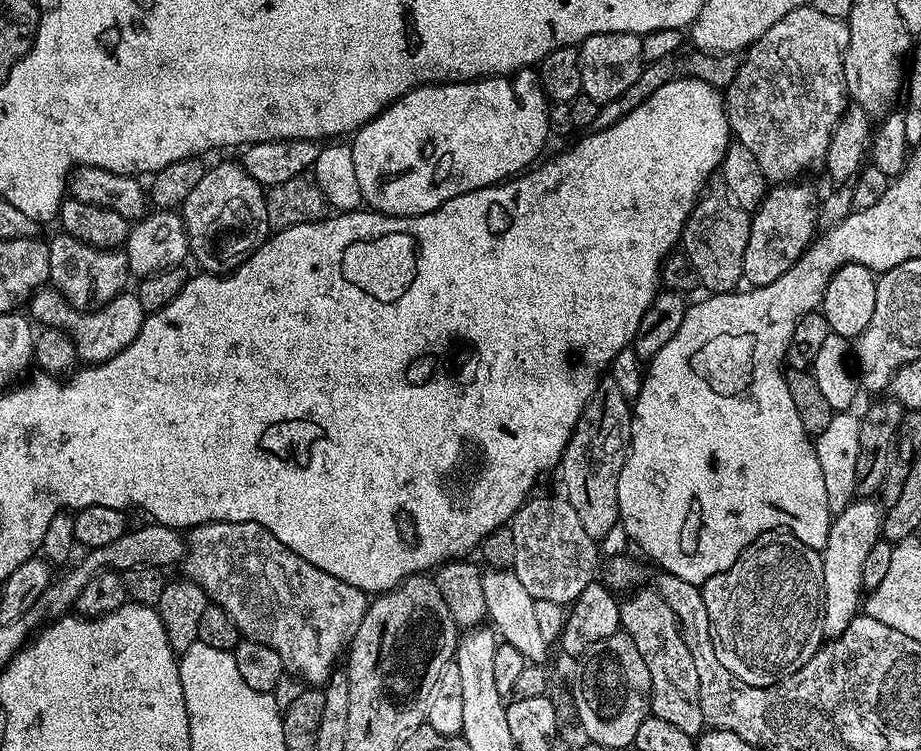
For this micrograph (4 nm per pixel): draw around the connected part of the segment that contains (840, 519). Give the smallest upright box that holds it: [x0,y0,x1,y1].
[820,498,882,637]

